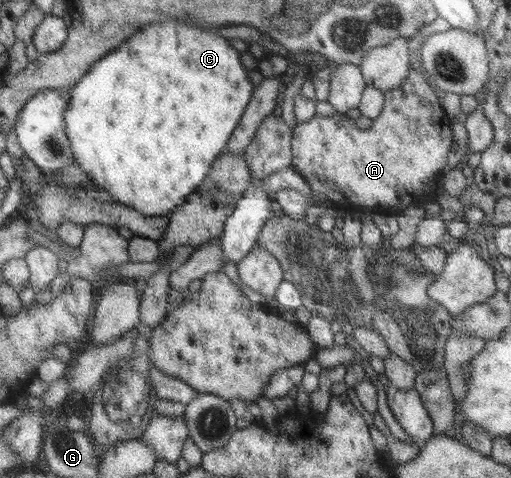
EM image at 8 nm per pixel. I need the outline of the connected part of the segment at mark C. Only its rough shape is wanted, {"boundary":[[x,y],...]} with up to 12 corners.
{"boundary":[[166,17],[63,114],[113,202],[168,215],[226,151],[251,80]]}

